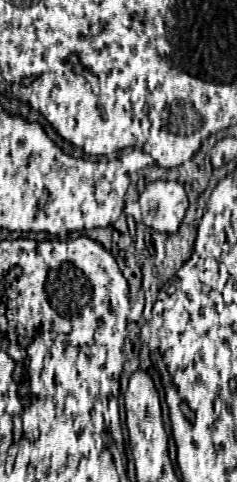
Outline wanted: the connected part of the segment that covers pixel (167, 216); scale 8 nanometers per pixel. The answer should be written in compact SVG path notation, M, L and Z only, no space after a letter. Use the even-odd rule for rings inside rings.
M153 181L139 197L143 223L159 233L175 233L187 211L187 193L177 181Z

